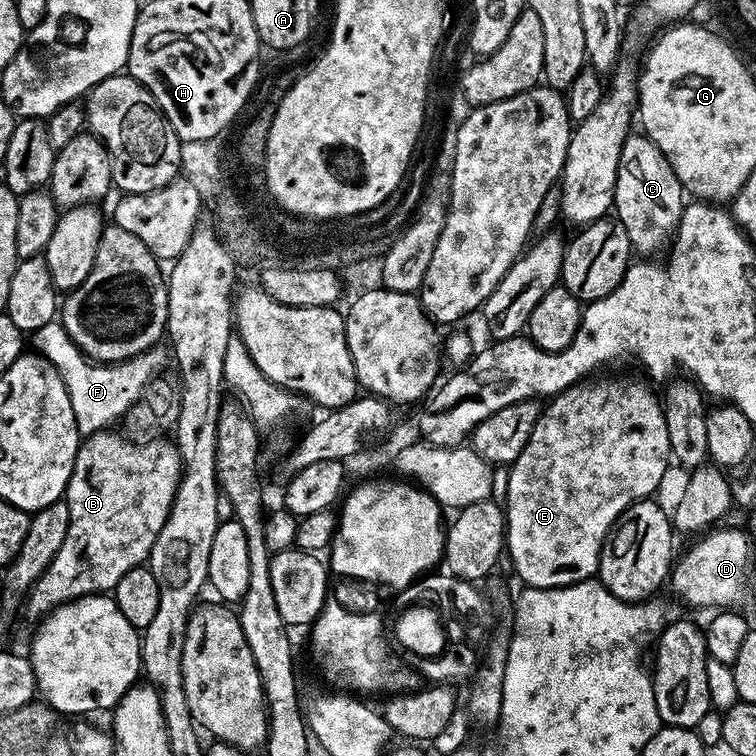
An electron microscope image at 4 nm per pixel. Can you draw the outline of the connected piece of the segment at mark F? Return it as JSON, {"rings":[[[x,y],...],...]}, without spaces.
{"rings":[[[59,319],[51,320],[46,326],[42,326],[42,330],[31,333],[30,344],[32,344],[37,353],[43,356],[45,360],[49,360],[54,366],[54,370],[58,370],[58,374],[62,378],[62,382],[66,386],[66,394],[70,394],[70,406],[74,406],[74,422],[78,426],[81,437],[87,438],[93,436],[95,432],[102,432],[113,427],[115,422],[123,421],[124,415],[128,413],[128,408],[134,406],[139,398],[147,390],[147,386],[153,380],[161,375],[160,372],[164,368],[164,356],[166,360],[166,352],[163,347],[157,346],[149,348],[148,351],[138,354],[129,360],[121,360],[118,364],[101,364],[93,362],[85,357],[84,351],[79,348],[70,338],[70,334],[66,334],[64,325]]]}

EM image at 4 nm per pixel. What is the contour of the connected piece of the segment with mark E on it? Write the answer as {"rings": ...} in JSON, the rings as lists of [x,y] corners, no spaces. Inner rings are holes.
{"rings":[[[643,379],[640,380],[600,380],[597,384],[581,382],[551,397],[534,426],[534,434],[530,434],[530,442],[526,442],[522,454],[518,454],[516,461],[507,469],[508,485],[504,488],[504,500],[502,499],[506,556],[512,559],[513,570],[525,580],[523,583],[527,587],[565,588],[583,580],[593,579],[600,566],[600,551],[604,545],[604,539],[608,537],[608,531],[612,529],[616,519],[637,500],[651,497],[652,491],[663,482],[664,475],[668,472],[672,451],[670,450],[670,438],[666,434],[666,418],[662,400],[657,393],[655,396],[647,388],[649,385]]]}

